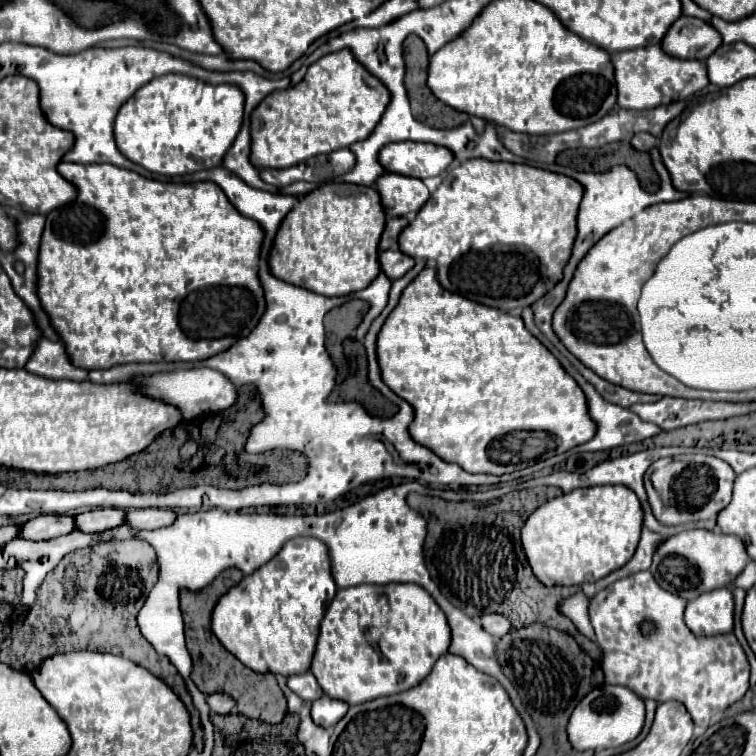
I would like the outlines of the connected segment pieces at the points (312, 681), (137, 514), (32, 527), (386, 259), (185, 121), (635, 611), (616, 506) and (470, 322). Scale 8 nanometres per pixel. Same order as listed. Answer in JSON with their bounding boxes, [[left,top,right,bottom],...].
[[287,671,323,701],[127,509,177,529],[21,515,77,541],[379,251,413,279],[115,75,245,175],[589,571,749,727],[521,485,643,585],[377,267,595,475]]

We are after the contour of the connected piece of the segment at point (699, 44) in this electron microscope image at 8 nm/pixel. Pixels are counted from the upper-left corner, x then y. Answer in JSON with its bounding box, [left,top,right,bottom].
[663,15,721,59]

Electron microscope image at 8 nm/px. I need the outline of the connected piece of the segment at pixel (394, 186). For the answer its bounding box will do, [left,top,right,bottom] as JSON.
[375,173,429,217]

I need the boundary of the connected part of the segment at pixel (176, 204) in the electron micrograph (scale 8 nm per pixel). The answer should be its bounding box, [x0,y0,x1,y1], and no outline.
[39,161,267,369]

